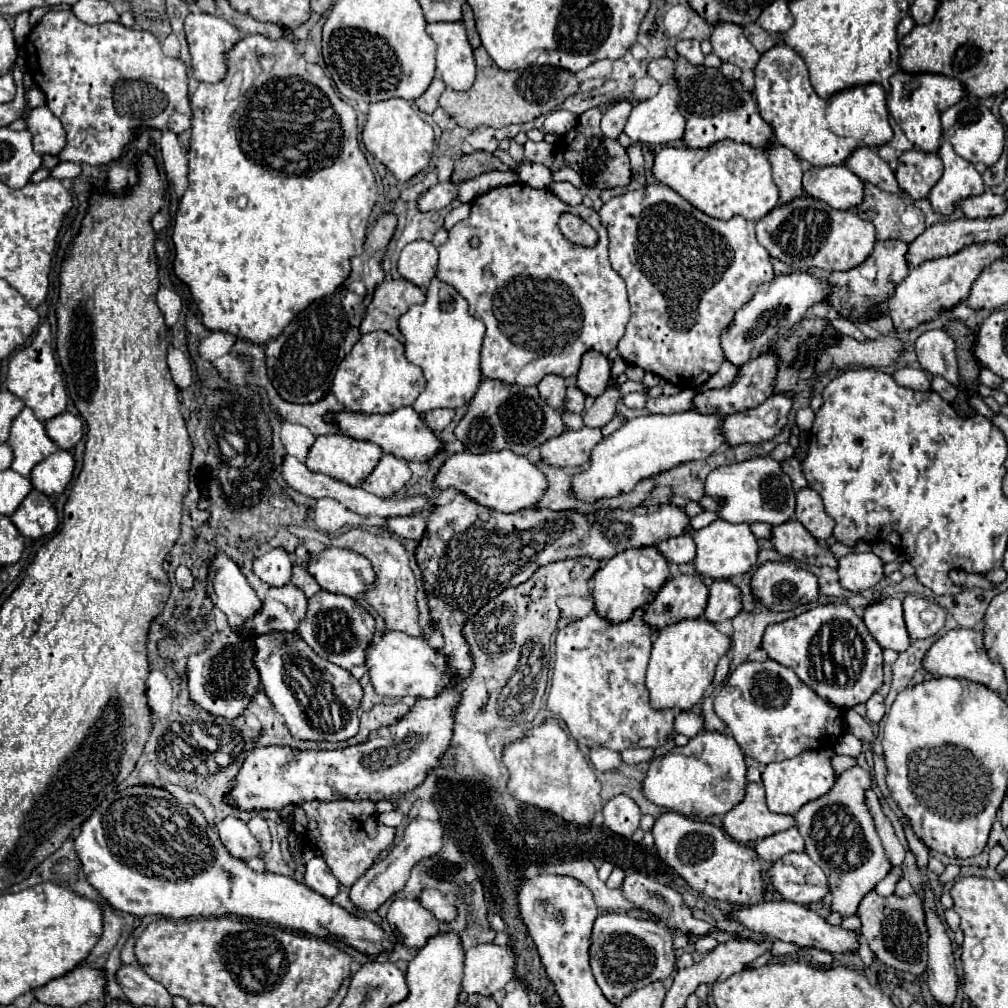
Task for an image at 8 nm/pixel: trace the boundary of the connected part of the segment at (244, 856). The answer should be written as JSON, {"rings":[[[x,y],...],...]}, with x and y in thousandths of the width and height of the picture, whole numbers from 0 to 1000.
{"rings":[[[236,812],[220,813],[216,817],[216,829],[218,829],[222,841],[226,841],[228,849],[234,849],[236,853],[246,855],[260,847],[258,835],[248,827],[246,819]]]}

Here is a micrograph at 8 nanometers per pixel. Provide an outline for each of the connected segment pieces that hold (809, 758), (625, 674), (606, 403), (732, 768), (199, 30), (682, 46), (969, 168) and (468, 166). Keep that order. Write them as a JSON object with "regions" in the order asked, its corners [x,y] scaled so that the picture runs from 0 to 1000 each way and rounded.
{"regions":[[[[825,742],[802,744],[802,746],[796,746],[790,752],[762,758],[760,764],[756,766],[756,778],[760,782],[762,802],[766,806],[772,806],[772,808],[786,808],[788,810],[800,796],[806,796],[806,794],[817,790],[819,786],[823,786],[823,782],[829,776],[829,768],[827,768],[827,762],[825,762],[827,748],[829,746]]],[[[635,603],[623,617],[605,619],[587,605],[581,613],[558,623],[552,631],[544,704],[562,718],[565,730],[575,740],[599,740],[611,746],[621,742],[655,742],[661,738],[661,730],[667,726],[669,704],[649,704],[643,696],[639,671],[647,643],[647,625],[637,617],[637,609],[639,605]]],[[[621,379],[615,387],[601,387],[595,395],[591,395],[591,401],[583,407],[583,409],[579,409],[579,421],[581,423],[585,423],[585,425],[595,425],[595,423],[599,423],[599,421],[603,421],[607,415],[609,415],[609,403],[611,403],[611,397],[615,395],[615,393],[619,393],[621,389],[641,389],[639,387],[639,383],[637,383],[637,379]]],[[[710,724],[698,728],[694,726],[679,742],[669,742],[665,748],[653,754],[651,762],[647,756],[637,776],[639,790],[645,796],[661,804],[669,804],[673,808],[690,812],[702,812],[708,808],[718,810],[730,798],[734,798],[740,780],[742,774],[736,742],[730,738],[726,730],[720,730],[718,726]]],[[[190,10],[185,16],[183,32],[185,32],[187,46],[188,46],[192,75],[198,81],[218,81],[224,75],[222,54],[230,48],[230,44],[234,44],[238,40],[238,32],[228,22],[224,22],[222,18],[216,18],[216,16],[210,16],[210,14],[202,14],[198,10]]],[[[673,40],[669,48],[675,56],[679,56],[688,65],[698,62],[699,55],[696,54],[695,42],[692,40]]],[[[935,141],[931,155],[937,163],[937,173],[923,188],[921,198],[933,212],[942,212],[950,198],[970,194],[976,190],[976,181],[966,163],[952,157],[942,141]]],[[[470,151],[464,155],[456,155],[452,159],[450,171],[448,171],[448,181],[456,183],[462,179],[468,179],[480,171],[488,171],[488,169],[504,169],[490,153],[484,151]]]]}

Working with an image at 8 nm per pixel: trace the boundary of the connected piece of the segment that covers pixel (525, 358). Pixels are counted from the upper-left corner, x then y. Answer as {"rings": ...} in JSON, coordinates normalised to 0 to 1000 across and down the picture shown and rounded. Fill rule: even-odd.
{"rings":[[[508,183],[508,185],[496,185],[490,187],[482,192],[478,192],[476,196],[472,196],[468,200],[468,210],[462,218],[454,220],[446,232],[444,232],[444,240],[435,244],[437,250],[437,258],[435,258],[435,270],[433,276],[450,284],[454,288],[456,294],[460,294],[460,298],[464,300],[466,306],[466,313],[474,315],[480,319],[482,323],[482,333],[480,333],[480,341],[478,341],[478,349],[476,349],[476,367],[480,375],[490,375],[490,377],[498,377],[502,381],[514,381],[514,383],[530,383],[534,381],[540,373],[544,371],[554,371],[558,375],[569,375],[573,371],[575,365],[575,355],[581,347],[593,347],[597,351],[603,351],[607,345],[611,345],[611,341],[615,339],[615,335],[619,333],[619,325],[625,317],[625,304],[623,304],[623,294],[621,294],[621,282],[619,278],[607,268],[605,260],[603,260],[603,234],[601,234],[601,226],[595,222],[595,214],[589,206],[581,206],[581,204],[563,204],[560,202],[554,194],[550,194],[544,187],[540,188],[532,188],[526,187],[524,183]],[[560,210],[567,210],[569,214],[575,214],[579,220],[587,222],[587,226],[591,226],[593,232],[593,240],[587,246],[579,246],[575,242],[567,242],[563,238],[560,238],[560,232],[554,226],[554,218]],[[474,236],[476,242],[470,246],[466,244],[466,238]]]}

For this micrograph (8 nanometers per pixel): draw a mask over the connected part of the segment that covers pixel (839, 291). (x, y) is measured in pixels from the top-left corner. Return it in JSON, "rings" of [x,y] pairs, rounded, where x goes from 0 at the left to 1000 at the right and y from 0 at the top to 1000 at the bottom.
{"rings":[[[893,238],[869,240],[867,250],[859,256],[859,260],[855,260],[853,264],[845,266],[841,270],[825,270],[823,272],[821,278],[827,284],[827,292],[823,294],[823,302],[829,308],[833,308],[835,312],[841,312],[841,315],[845,319],[857,319],[863,304],[879,298],[887,290],[889,280],[895,280],[901,274],[903,262],[899,258],[899,252],[901,252],[901,242],[897,242]]]}

